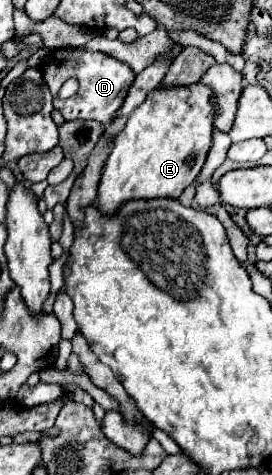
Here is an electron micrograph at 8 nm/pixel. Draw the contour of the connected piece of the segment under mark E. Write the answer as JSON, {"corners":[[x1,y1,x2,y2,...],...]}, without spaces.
{"corners":[[195,83,189,87,157,87,149,97,133,109,121,133,117,133,113,141,113,151,103,167,103,177,99,183,97,203,103,213,115,213,121,203,129,199,157,199,157,197,171,197,179,199,183,189,191,185,211,149,211,135,215,131,215,105,213,105,213,89,207,85]]}

